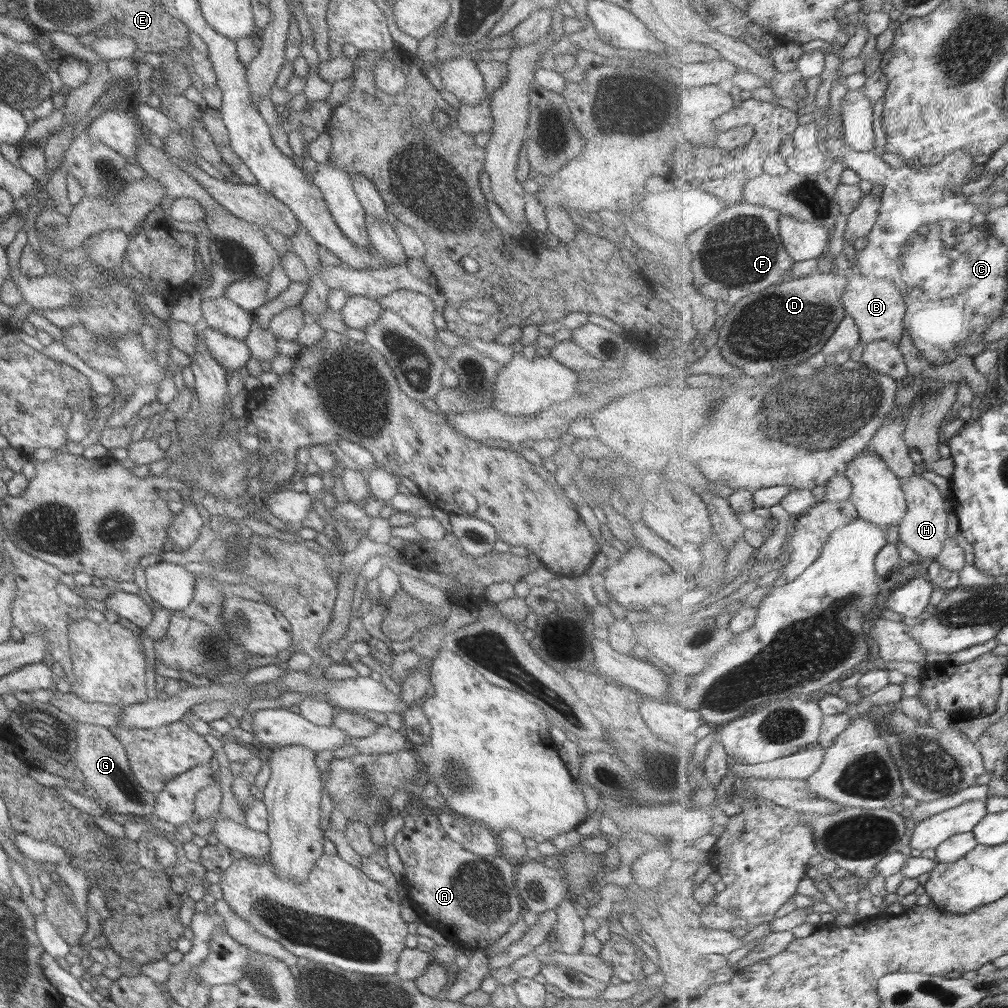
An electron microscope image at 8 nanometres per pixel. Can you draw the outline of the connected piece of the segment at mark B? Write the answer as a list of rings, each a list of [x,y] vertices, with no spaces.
[[[851,241],[842,242],[842,251],[845,251],[852,260],[853,266],[845,273],[849,277],[846,294],[842,301],[846,306],[847,313],[852,316],[859,327],[862,342],[865,346],[874,341],[885,340],[893,343],[901,342],[903,330],[906,328],[906,316],[909,307],[906,305],[906,299],[902,295],[900,288],[888,279],[875,278],[874,276],[865,276],[859,268],[856,261],[856,250]]]

